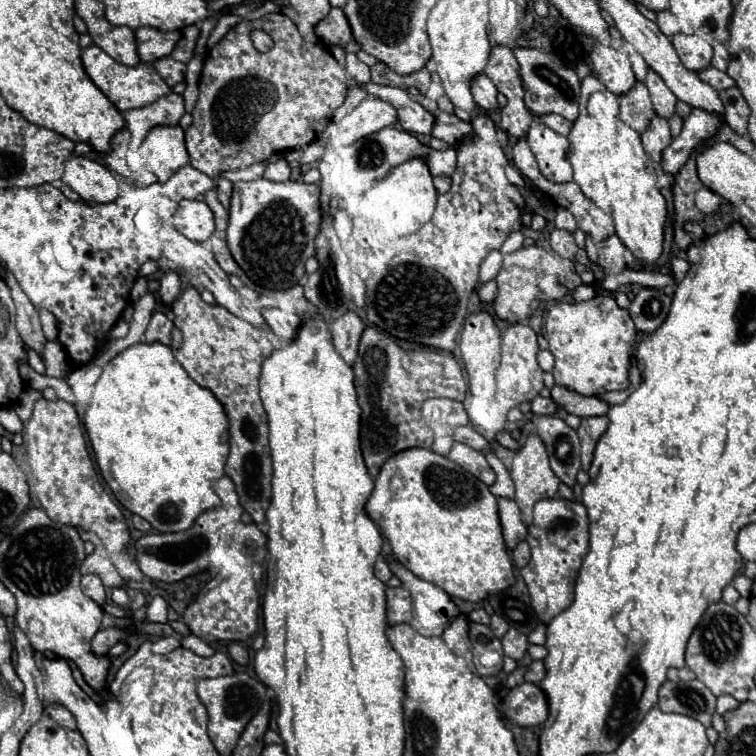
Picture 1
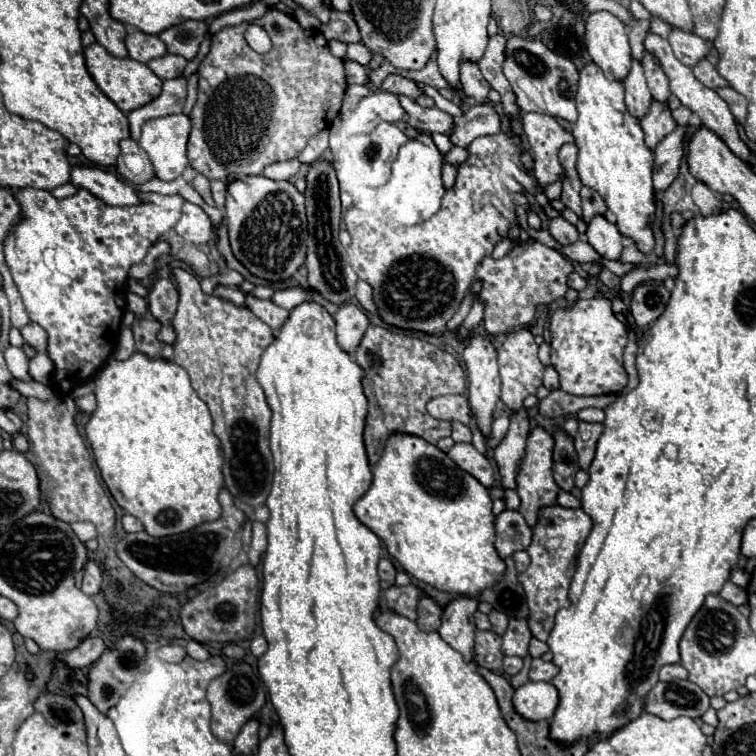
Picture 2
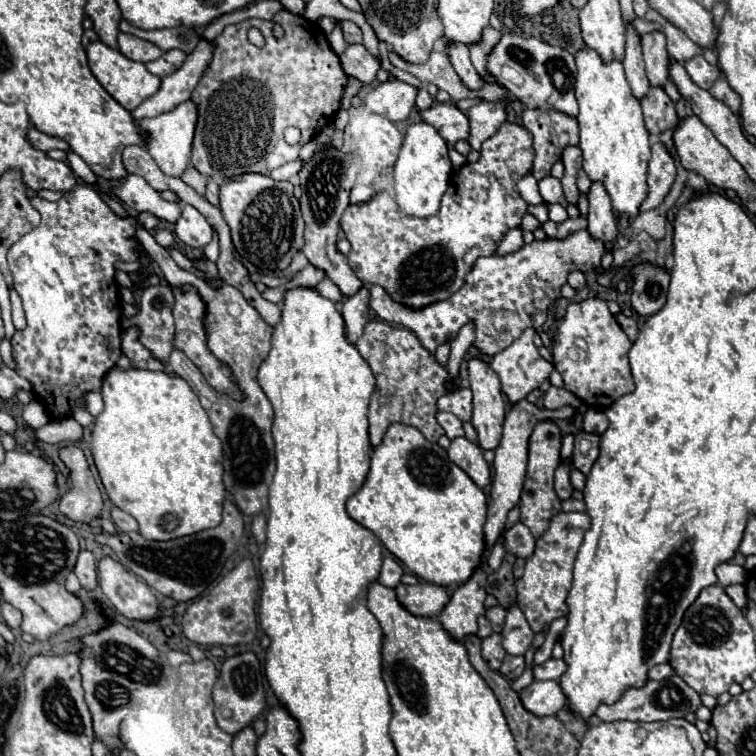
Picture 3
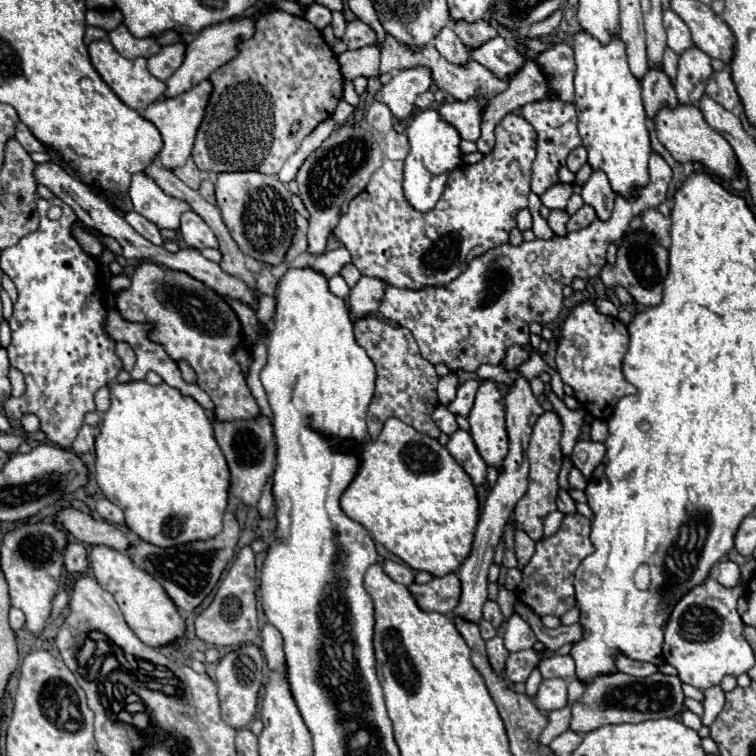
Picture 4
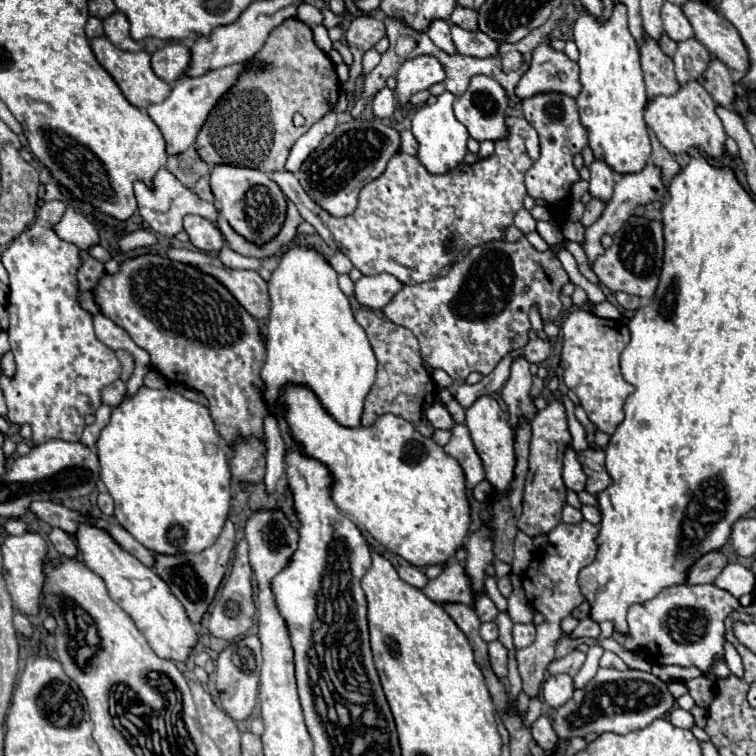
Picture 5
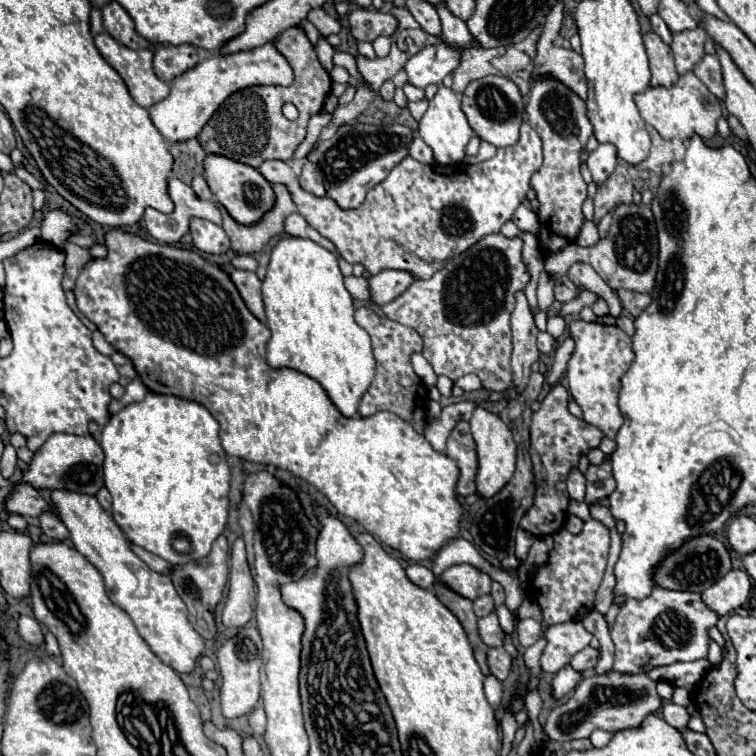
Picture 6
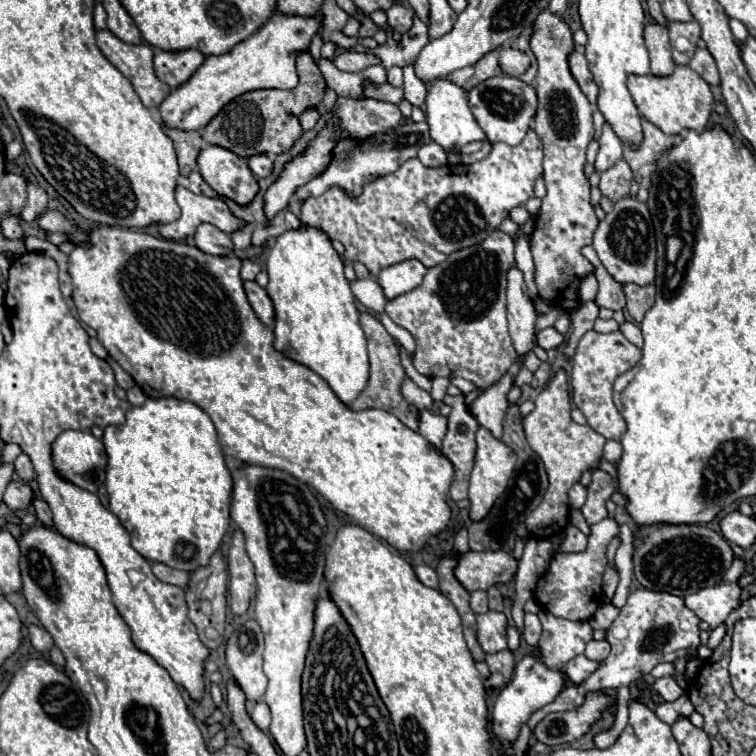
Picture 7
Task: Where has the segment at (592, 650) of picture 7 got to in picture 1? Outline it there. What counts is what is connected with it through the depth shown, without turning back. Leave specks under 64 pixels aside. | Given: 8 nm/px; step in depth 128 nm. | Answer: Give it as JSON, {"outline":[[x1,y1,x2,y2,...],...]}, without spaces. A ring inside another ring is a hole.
{"outline":[[534,660,526,672,526,682,534,682,534,684,540,684,546,676,546,666,542,660]]}

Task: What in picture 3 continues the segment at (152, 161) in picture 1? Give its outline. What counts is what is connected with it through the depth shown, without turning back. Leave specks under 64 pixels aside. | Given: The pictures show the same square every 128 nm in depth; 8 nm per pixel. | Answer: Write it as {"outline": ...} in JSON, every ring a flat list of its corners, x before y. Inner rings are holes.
{"outline":[[186,100,184,104,178,104,170,112,158,114,154,118,144,118,140,120,140,128,148,134,148,142,144,144,150,156,156,160,160,170,168,176,182,176,184,168,190,164,190,152,192,152,192,138,194,138,194,128,196,128,198,112,196,104,192,100]]}

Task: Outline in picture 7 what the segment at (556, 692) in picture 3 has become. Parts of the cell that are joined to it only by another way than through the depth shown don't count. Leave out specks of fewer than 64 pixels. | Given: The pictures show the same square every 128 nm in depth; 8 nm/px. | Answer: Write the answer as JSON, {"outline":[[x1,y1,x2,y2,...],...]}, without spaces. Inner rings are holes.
{"outline":[[580,654,580,656,572,658,572,660,564,666,564,674,568,676,570,682,580,684,580,682,586,680,598,666,600,666,600,662,596,662,596,660,588,660,584,654]]}

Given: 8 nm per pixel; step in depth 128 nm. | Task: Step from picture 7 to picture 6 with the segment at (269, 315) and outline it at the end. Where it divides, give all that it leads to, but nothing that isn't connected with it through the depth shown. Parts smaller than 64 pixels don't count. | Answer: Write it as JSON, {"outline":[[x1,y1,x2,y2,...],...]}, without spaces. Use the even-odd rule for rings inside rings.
{"outline":[[222,266,232,282,236,284,240,296,244,298,248,310,260,320,260,322,266,322,266,314,264,314,264,302,262,302,262,292,260,292,260,280,256,278,254,272,242,272,242,270,236,270,232,266]]}

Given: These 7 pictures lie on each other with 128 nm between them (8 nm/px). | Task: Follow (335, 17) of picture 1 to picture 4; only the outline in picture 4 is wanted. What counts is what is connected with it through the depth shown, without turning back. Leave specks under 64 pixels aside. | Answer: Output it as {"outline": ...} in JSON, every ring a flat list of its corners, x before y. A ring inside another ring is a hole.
{"outline":[[352,20,346,26,346,34,342,36,342,42,350,50,360,50,364,46,378,44,378,38,376,38,376,32,372,32,372,28,368,24,364,24,362,20]]}

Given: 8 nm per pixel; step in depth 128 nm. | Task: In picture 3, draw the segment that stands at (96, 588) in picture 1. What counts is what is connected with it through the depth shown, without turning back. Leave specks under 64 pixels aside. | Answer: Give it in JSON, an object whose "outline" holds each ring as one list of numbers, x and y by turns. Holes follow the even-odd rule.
{"outline":[[80,550,76,566,74,566,74,574,78,576,78,580,82,582,86,590,96,588,96,558,92,556,92,552]]}

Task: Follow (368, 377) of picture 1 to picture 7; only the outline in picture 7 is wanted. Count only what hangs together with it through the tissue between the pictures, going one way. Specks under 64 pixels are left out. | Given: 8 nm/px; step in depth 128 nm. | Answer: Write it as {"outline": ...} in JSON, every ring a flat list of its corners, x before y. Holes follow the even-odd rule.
{"outline":[[364,312,360,314,360,326,368,340,368,356,370,356,370,382,362,390,362,394,352,402,352,410,366,410,366,408,380,408,386,412,392,412,402,424,406,424,410,430,418,430,418,410,412,408,402,396,400,396,400,382,404,380,404,368,400,366,398,348,394,344,394,338,384,330,378,318]]}

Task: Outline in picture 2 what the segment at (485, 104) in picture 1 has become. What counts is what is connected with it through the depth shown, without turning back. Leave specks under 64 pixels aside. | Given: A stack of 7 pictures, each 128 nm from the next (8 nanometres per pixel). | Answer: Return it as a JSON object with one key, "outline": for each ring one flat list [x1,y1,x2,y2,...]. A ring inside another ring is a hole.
{"outline":[[464,60,464,64,460,64,460,86,462,86,462,92,474,98,476,102,488,102,486,96,488,96,490,84,480,74,480,68,476,66,476,62]]}

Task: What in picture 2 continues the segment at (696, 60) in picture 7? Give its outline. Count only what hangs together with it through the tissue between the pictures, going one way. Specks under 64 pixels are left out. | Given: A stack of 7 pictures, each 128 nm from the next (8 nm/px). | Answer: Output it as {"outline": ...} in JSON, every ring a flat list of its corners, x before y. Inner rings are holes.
{"outline":[[730,86,718,88,716,92,718,92,720,98,726,100,726,104,730,106,732,114,736,116,736,120,738,120,740,124,744,124,744,120,746,120,746,98,744,98,742,94,738,94,738,92,736,92,734,88,730,88]]}

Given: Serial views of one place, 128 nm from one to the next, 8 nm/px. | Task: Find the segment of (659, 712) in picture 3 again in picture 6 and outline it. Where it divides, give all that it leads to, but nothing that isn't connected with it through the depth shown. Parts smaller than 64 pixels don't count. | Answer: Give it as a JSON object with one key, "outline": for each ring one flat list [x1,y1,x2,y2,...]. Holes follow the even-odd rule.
{"outline":[[608,674,608,676,588,676,584,678,572,696,556,706,544,724,544,734,550,740,576,740,588,738,592,730,602,728,610,732,618,732,624,728,640,726,640,722,662,706,662,698,656,694,656,682,646,674],[596,698,606,698,606,702,598,702]]}

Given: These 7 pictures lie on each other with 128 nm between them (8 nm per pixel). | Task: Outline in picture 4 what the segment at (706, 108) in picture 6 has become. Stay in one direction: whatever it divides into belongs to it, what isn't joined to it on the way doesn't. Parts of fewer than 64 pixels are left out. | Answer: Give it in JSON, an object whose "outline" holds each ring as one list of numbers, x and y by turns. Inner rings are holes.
{"outline":[[678,104,676,108,670,106,662,106,656,116,654,116,654,126,656,126,656,134,658,140,664,144,664,148,672,154,674,160,678,162,700,162,702,166,706,166,708,170,712,170,714,174,730,180,736,176,734,164,734,150,728,144,728,140,724,136,720,136,714,128,708,126,708,122,704,120,704,114,700,112,698,106,694,104]]}

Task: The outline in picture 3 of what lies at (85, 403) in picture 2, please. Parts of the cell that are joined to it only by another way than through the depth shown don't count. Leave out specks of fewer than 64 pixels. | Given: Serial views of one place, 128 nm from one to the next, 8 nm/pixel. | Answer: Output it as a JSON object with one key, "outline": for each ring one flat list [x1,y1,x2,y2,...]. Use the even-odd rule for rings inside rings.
{"outline":[[90,392,86,394,86,408,92,416,98,416,102,410,104,410,104,402,102,402,102,396,98,392]]}

